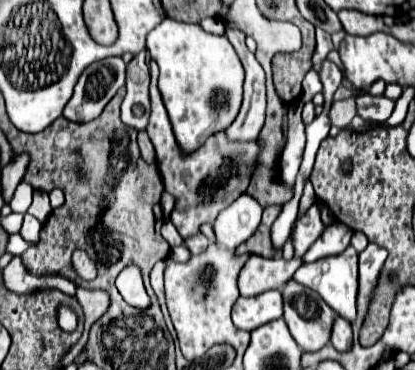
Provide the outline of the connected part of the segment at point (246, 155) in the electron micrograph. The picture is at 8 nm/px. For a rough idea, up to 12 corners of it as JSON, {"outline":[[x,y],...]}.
{"outline":[[149,64],[147,135],[183,239],[245,193],[259,145],[217,133],[183,155]]}

